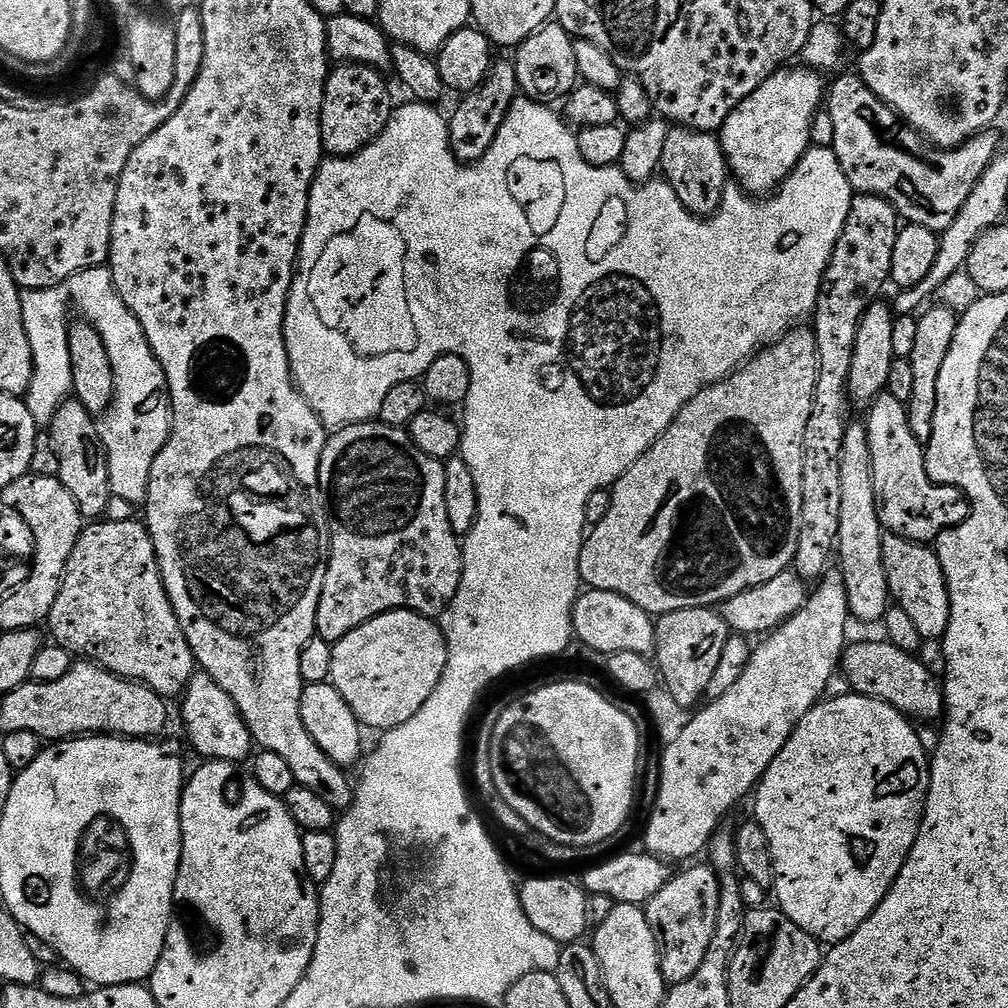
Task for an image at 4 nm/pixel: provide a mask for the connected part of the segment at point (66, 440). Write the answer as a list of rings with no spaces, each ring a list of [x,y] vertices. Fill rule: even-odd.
[[[68,398],[56,407],[56,413],[52,415],[52,422],[47,425],[46,432],[54,442],[54,450],[58,450],[59,477],[62,486],[66,486],[66,490],[70,490],[70,495],[74,497],[74,502],[78,502],[78,510],[84,516],[85,521],[99,521],[105,515],[103,512],[107,510],[108,503],[113,503],[114,497],[110,486],[108,455],[100,437],[97,417],[90,410],[86,410],[86,406],[82,406],[80,400]]]

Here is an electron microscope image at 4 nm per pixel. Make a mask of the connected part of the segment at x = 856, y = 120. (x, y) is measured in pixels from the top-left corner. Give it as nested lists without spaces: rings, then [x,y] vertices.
[[[856,74],[840,76],[833,84],[831,81],[826,92],[826,111],[834,121],[831,150],[838,158],[842,174],[846,174],[853,193],[889,200],[895,206],[897,216],[907,223],[926,226],[937,234],[945,232],[950,222],[954,222],[958,210],[962,210],[966,198],[970,198],[970,190],[974,190],[978,178],[986,174],[986,166],[990,166],[998,147],[998,139],[992,130],[979,132],[964,144],[952,148],[937,148],[929,144],[915,128],[909,128],[887,104],[883,104]]]

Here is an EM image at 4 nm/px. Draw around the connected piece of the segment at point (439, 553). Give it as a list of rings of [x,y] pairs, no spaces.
[[[379,422],[366,424],[350,424],[347,428],[333,431],[324,443],[324,453],[320,459],[320,487],[326,497],[332,526],[332,549],[328,555],[328,569],[322,586],[322,594],[318,602],[316,615],[316,635],[329,642],[346,638],[346,634],[354,631],[359,624],[373,620],[384,612],[407,610],[420,616],[436,618],[443,613],[449,602],[454,598],[458,586],[462,582],[464,569],[464,553],[461,541],[450,526],[450,518],[446,514],[446,474],[441,461],[430,458],[430,454],[422,454],[418,446],[409,438],[407,431],[402,428],[391,428]]]

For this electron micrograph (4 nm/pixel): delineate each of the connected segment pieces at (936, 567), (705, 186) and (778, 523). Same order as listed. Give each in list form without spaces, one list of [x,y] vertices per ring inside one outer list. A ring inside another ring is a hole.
[[[888,534],[882,542],[882,566],[886,566],[886,582],[895,607],[906,610],[921,641],[939,641],[946,634],[950,622],[950,594],[942,562],[935,551],[917,540]]]
[[[669,127],[659,171],[674,194],[678,194],[678,202],[701,218],[713,216],[719,210],[724,187],[730,182],[728,159],[719,139],[711,132],[695,132],[692,128]]]
[[[797,326],[775,344],[760,349],[747,364],[740,365],[732,375],[703,388],[674,418],[674,422],[662,435],[622,474],[610,491],[610,510],[606,518],[587,533],[580,555],[580,579],[589,589],[597,588],[610,594],[618,594],[634,606],[646,610],[649,616],[659,618],[674,610],[687,608],[711,608],[742,594],[778,574],[789,571],[796,559],[798,526],[802,518],[802,442],[806,438],[806,422],[810,422],[810,406],[814,406],[814,386],[818,382],[818,350],[811,327]]]

